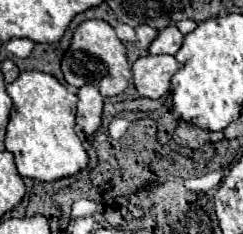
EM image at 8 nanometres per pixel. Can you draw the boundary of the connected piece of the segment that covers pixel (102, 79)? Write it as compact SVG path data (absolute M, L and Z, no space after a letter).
M86 20L76 28L74 40L66 50L66 60L62 58L62 72L68 84L76 88L82 88L86 84L98 86L102 96L116 96L124 92L132 80L126 46L120 42L114 28L104 20Z

